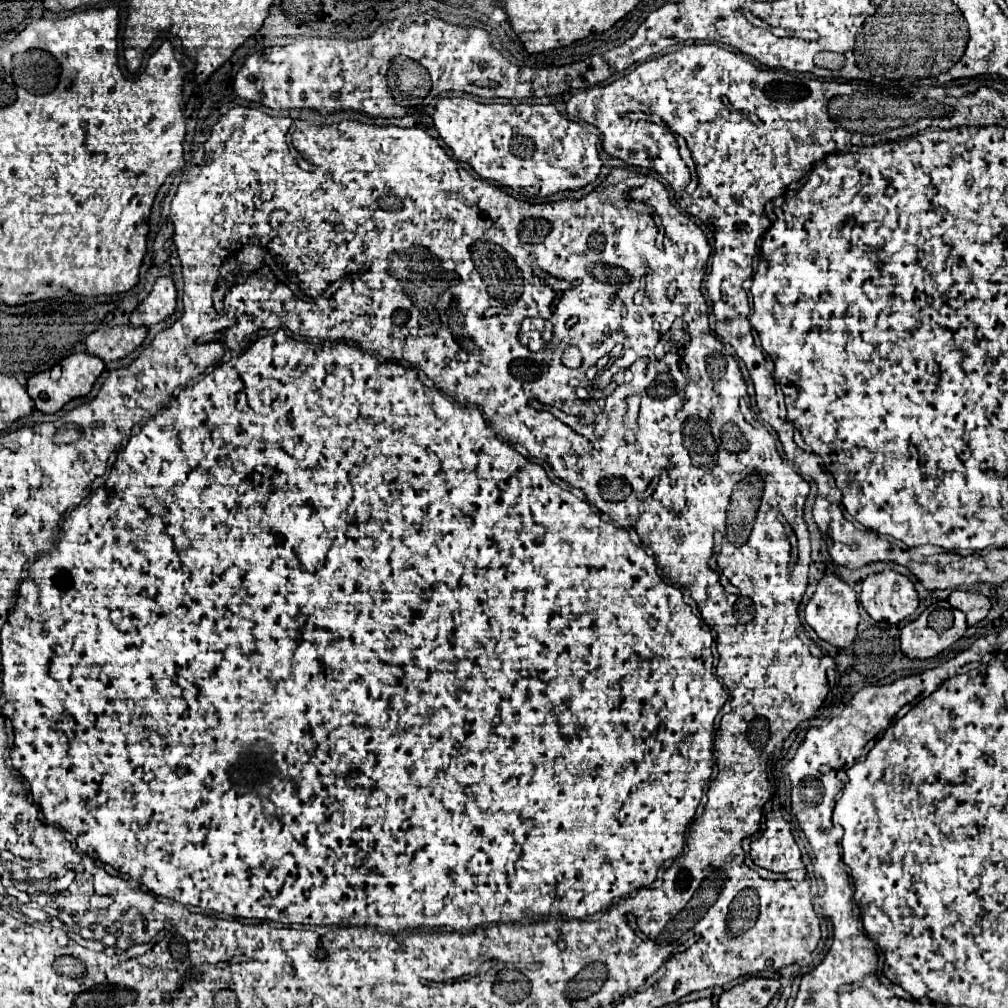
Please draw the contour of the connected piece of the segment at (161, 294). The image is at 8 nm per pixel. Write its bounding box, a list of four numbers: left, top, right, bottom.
[130,277,176,327]

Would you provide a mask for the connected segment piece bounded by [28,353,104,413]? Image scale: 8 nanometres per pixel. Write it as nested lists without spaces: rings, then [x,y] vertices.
[[[88,353],[70,355],[70,357],[66,357],[60,365],[62,365],[62,377],[60,377],[56,383],[50,379],[50,373],[48,373],[48,371],[38,373],[38,375],[34,375],[34,377],[28,379],[28,395],[34,399],[36,409],[42,411],[42,413],[56,413],[56,411],[60,411],[68,401],[78,399],[78,397],[86,397],[86,395],[92,391],[96,379],[98,379],[98,377],[102,375],[102,371],[104,371],[104,363],[102,363],[98,357],[92,357],[92,355],[88,355]]]

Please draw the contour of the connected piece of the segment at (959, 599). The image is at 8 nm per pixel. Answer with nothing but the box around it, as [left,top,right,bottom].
[948,591,990,625]

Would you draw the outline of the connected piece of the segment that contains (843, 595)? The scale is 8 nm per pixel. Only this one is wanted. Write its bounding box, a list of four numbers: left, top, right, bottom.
[806,575,860,649]

